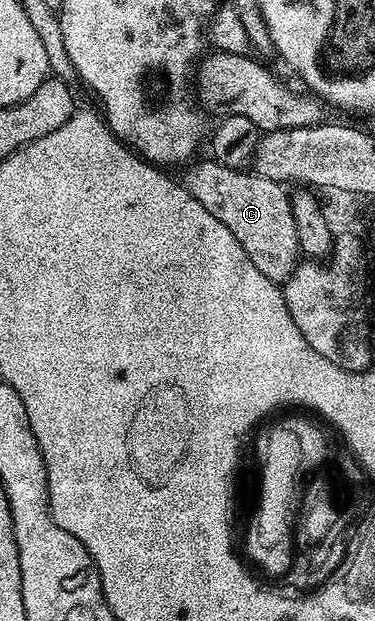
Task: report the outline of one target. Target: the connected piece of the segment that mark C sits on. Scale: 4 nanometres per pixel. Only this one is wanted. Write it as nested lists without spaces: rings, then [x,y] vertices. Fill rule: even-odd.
[[[216,161],[194,162],[183,176],[185,187],[221,224],[231,229],[235,241],[243,245],[255,269],[272,283],[281,285],[291,277],[299,262],[299,236],[295,231],[295,213],[291,213],[290,192],[280,182],[242,169],[236,171]]]

